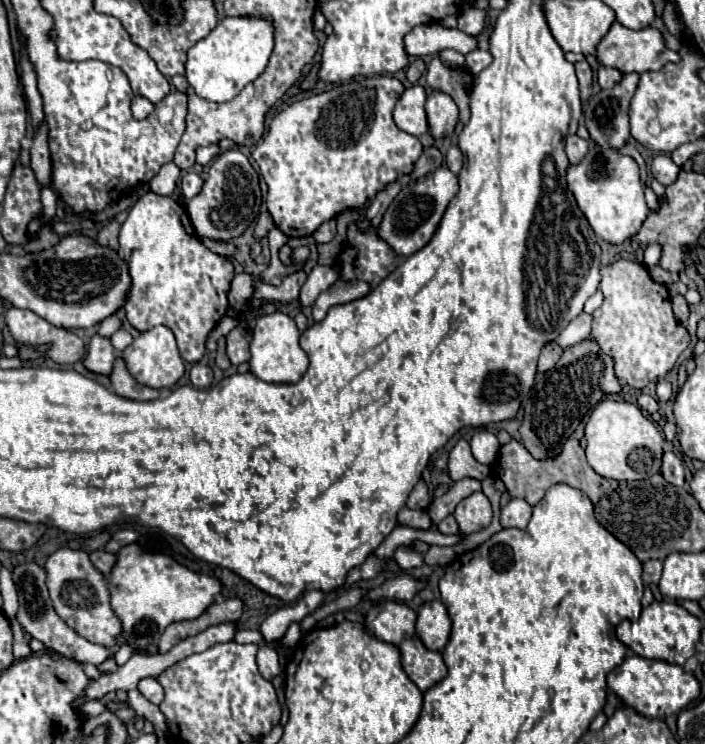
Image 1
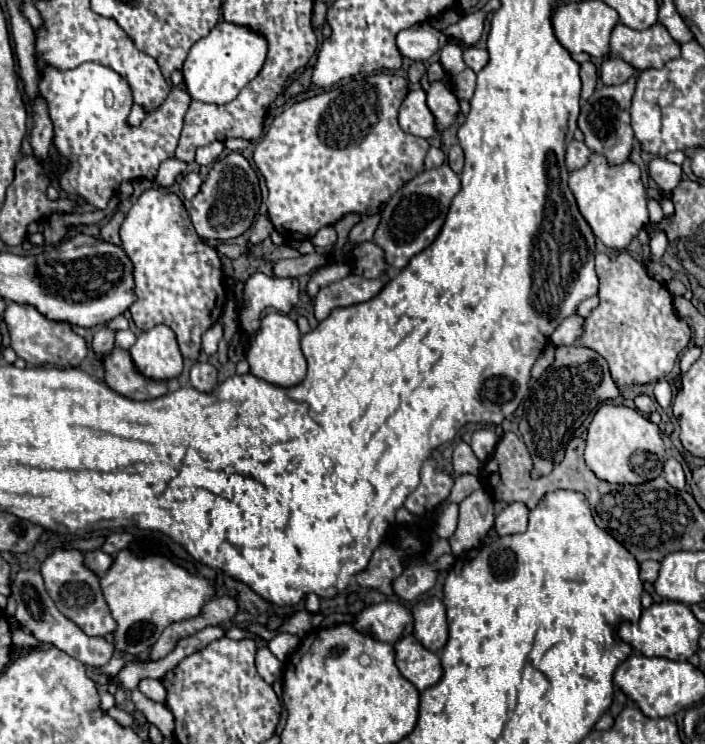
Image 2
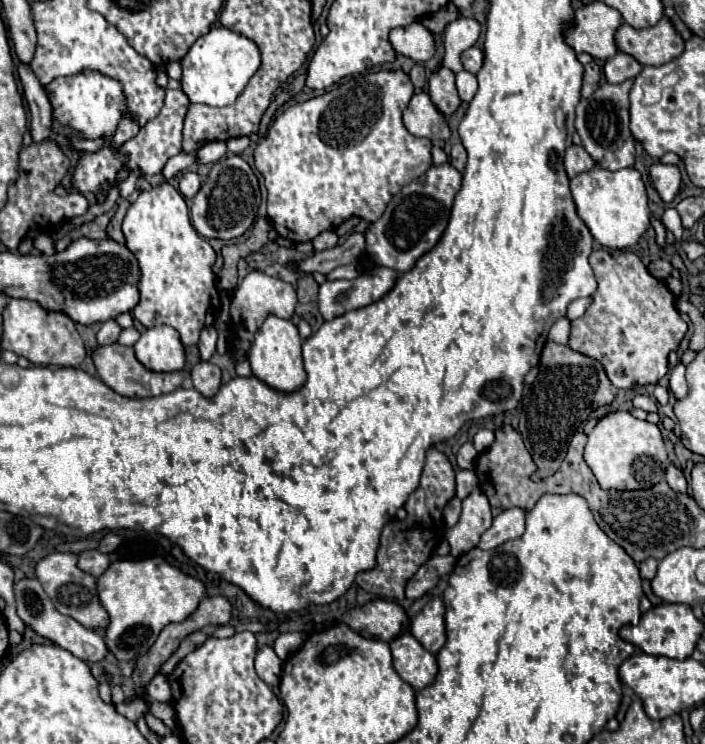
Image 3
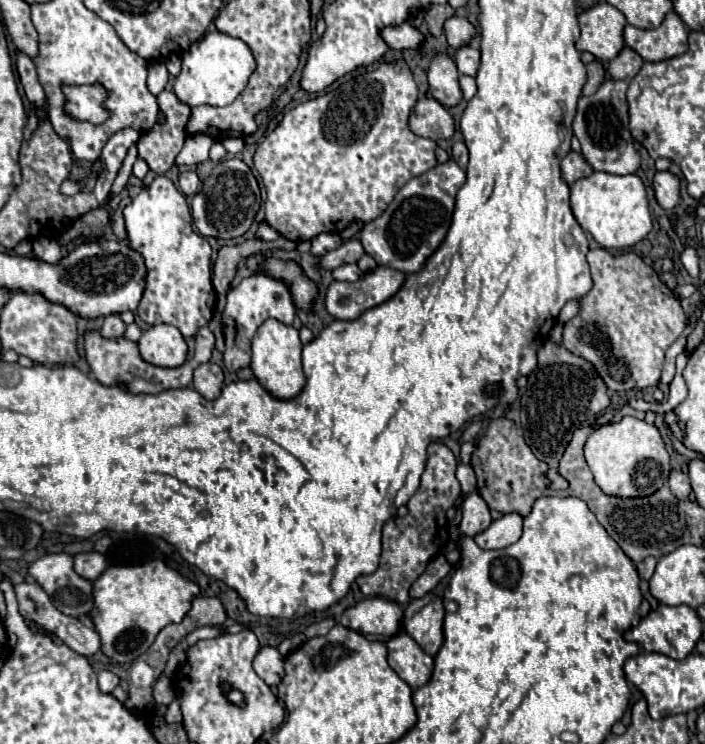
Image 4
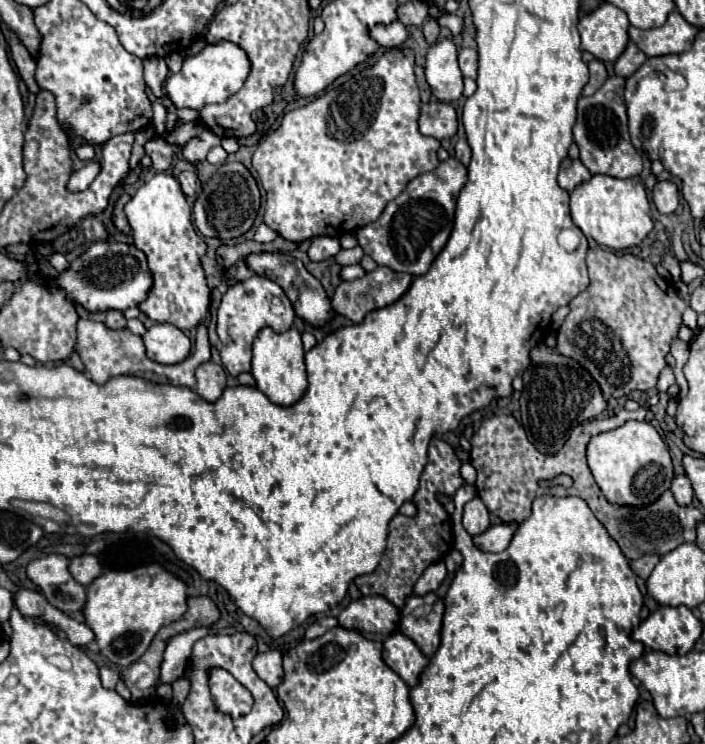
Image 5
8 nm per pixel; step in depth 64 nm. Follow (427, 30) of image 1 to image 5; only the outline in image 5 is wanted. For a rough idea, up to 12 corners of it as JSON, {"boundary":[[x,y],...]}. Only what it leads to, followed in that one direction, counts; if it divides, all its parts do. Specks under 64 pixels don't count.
{"boundary":[[400,22],[378,24],[368,32],[380,46],[398,48],[408,38]]}

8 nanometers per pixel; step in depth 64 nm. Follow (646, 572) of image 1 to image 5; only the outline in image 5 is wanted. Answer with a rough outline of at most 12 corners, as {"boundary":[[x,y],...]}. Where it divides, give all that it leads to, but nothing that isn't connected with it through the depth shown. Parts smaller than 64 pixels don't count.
{"boundary":[[652,554],[632,560],[630,568],[636,576],[646,580],[660,556]]}

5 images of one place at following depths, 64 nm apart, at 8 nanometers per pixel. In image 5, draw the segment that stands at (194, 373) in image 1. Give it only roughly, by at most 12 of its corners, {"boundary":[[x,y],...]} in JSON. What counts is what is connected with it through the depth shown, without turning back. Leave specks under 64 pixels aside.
{"boundary":[[220,364],[196,368],[196,392],[216,402],[226,388]]}

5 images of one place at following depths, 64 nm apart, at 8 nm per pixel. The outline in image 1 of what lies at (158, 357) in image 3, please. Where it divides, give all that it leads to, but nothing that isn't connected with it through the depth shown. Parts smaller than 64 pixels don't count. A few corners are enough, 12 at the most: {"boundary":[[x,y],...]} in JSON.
{"boundary":[[170,328],[142,332],[122,352],[130,374],[168,388],[184,374]]}

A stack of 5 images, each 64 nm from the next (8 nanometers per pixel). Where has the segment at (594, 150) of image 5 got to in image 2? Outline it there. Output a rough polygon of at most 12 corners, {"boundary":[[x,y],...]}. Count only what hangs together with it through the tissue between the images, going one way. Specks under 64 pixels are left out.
{"boundary":[[636,78],[602,86],[580,106],[578,128],[608,166],[624,164],[634,134]]}

